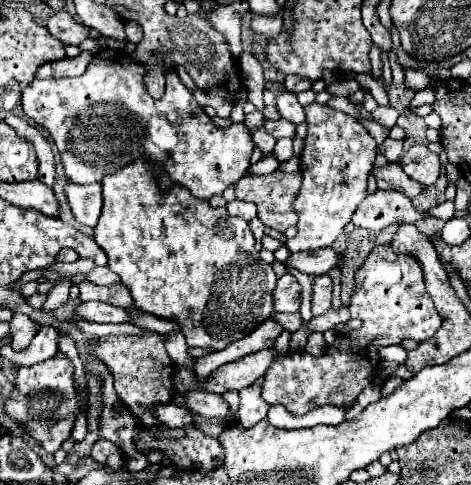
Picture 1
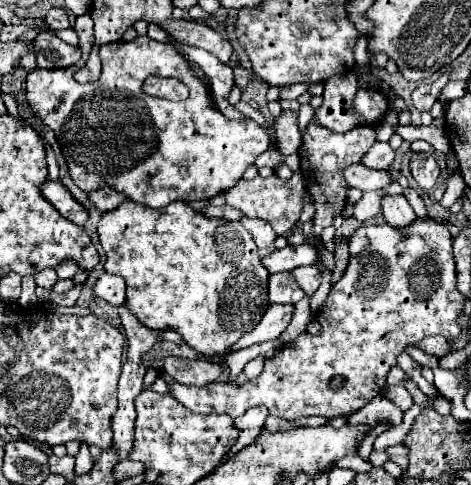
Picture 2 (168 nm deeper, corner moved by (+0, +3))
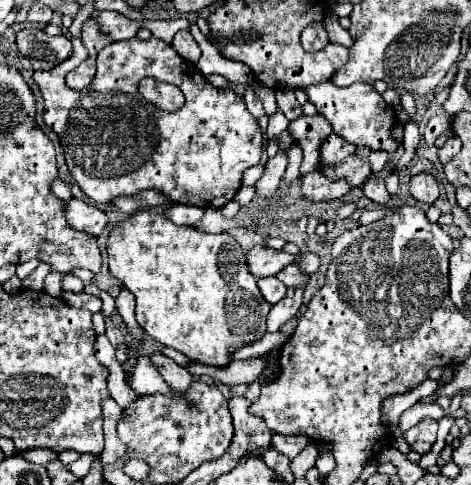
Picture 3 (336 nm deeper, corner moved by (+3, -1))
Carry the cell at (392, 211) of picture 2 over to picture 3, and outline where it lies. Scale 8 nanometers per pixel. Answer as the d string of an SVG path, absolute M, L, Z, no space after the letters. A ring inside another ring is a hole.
M369 177L369 179L365 181L365 185L363 185L363 195L369 197L371 201L375 201L375 203L381 203L381 205L387 205L389 199L391 199L391 195L389 195L387 189L385 189L385 181L373 179L373 177Z

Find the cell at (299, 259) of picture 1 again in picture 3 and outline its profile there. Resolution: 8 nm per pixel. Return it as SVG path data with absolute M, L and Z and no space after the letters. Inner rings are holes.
M255 245L247 253L247 267L255 277L271 277L277 275L285 265L293 263L293 255L275 251L263 245Z

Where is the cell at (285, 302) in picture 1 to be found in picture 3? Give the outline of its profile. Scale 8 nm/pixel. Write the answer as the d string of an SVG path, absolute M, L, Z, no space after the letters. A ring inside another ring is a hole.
M263 277L257 281L257 287L263 295L263 299L271 305L275 305L277 301L281 301L287 293L287 287L277 279L277 277Z

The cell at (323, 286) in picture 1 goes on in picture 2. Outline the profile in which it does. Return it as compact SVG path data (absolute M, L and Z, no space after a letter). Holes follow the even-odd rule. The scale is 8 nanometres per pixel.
M312 265L312 267L296 267L296 271L292 271L292 275L298 281L300 289L308 297L312 297L318 291L320 281L322 281L322 271L316 265Z

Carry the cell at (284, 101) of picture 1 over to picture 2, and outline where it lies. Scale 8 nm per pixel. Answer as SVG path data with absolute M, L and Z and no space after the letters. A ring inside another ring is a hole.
M288 109L288 111L282 111L274 123L278 149L282 155L298 153L298 147L302 143L302 135L300 135L300 127L296 119L298 119L298 111Z

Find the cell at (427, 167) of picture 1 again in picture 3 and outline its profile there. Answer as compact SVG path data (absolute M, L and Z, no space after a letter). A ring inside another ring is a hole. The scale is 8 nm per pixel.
M417 173L409 181L411 195L427 205L433 205L439 199L439 185L431 173Z

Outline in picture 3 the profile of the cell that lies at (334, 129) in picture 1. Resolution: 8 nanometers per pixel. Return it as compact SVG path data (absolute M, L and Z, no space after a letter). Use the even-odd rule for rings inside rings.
M331 133L325 139L325 145L321 147L321 163L323 165L333 165L333 163L341 163L347 155L355 153L355 145L349 145L343 137Z

